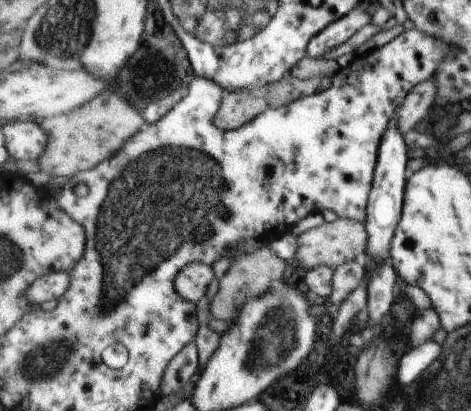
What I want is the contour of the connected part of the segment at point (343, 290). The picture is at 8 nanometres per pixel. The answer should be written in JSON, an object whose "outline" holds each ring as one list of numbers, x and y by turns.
{"outline":[[362,259,347,261,334,269,333,290,329,303,340,305,358,286,364,283,366,266]]}

